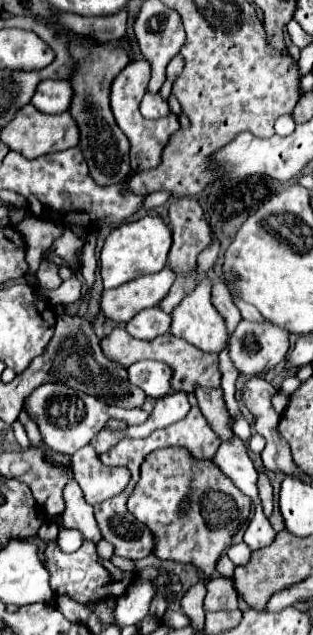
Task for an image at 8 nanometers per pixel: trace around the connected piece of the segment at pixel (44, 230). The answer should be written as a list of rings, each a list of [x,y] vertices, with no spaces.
[[[38,216],[24,218],[18,226],[18,232],[26,240],[26,260],[28,260],[28,274],[36,274],[44,250],[52,246],[52,242],[62,234],[62,226],[52,220],[44,220]]]

